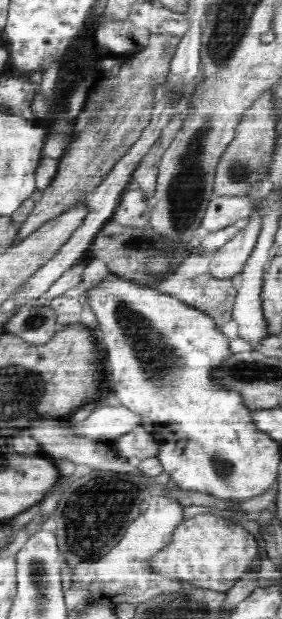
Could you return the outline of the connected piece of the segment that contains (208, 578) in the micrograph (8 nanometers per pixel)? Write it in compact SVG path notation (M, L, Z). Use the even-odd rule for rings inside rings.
M197 515L179 522L170 535L170 542L151 554L146 561L157 573L175 577L189 584L189 587L229 591L238 580L251 571L251 563L257 557L257 541L251 533L241 527L233 527L215 515ZM153 559L153 561L149 561Z

